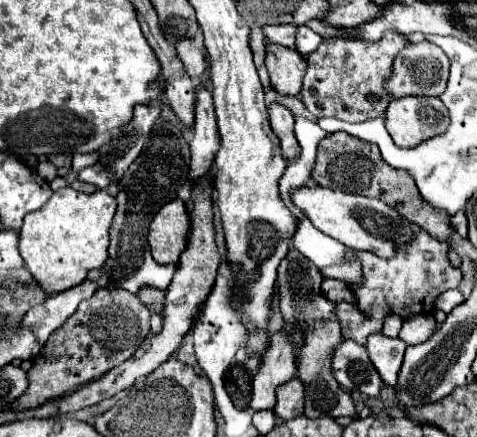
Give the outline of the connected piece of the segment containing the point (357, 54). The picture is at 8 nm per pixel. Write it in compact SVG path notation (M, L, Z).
M385 33L385 37L373 45L361 41L323 41L317 51L307 57L307 71L303 79L301 101L313 117L337 117L349 123L383 117L391 97L385 93L383 81L393 71L393 57L409 45L399 33Z

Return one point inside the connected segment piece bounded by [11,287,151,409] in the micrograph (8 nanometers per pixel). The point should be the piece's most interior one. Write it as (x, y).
(105, 330)

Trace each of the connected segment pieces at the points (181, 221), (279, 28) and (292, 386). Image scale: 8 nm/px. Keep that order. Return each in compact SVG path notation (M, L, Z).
M175 197L165 203L153 217L149 225L149 249L157 263L177 263L179 255L185 249L189 233L189 217L185 203Z
M265 25L263 33L269 43L283 45L289 49L295 47L295 27L293 25Z
M297 377L293 381L281 385L281 389L277 389L277 405L273 411L277 417L281 417L285 421L303 415L303 411L305 411L305 387Z

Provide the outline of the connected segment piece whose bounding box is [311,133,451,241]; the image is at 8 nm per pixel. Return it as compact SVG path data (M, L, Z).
M333 133L327 135L325 141L319 143L315 165L311 171L311 179L319 185L341 189L347 193L363 193L365 197L375 197L387 203L391 209L395 209L401 217L407 221L419 225L425 229L431 237L449 241L451 237L451 225L449 215L441 213L439 209L433 209L419 193L417 185L413 185L413 177L407 173L401 173L397 169L389 169L381 161L381 155L377 153L377 145L369 145L367 141L361 141L357 137L349 137L347 133Z

